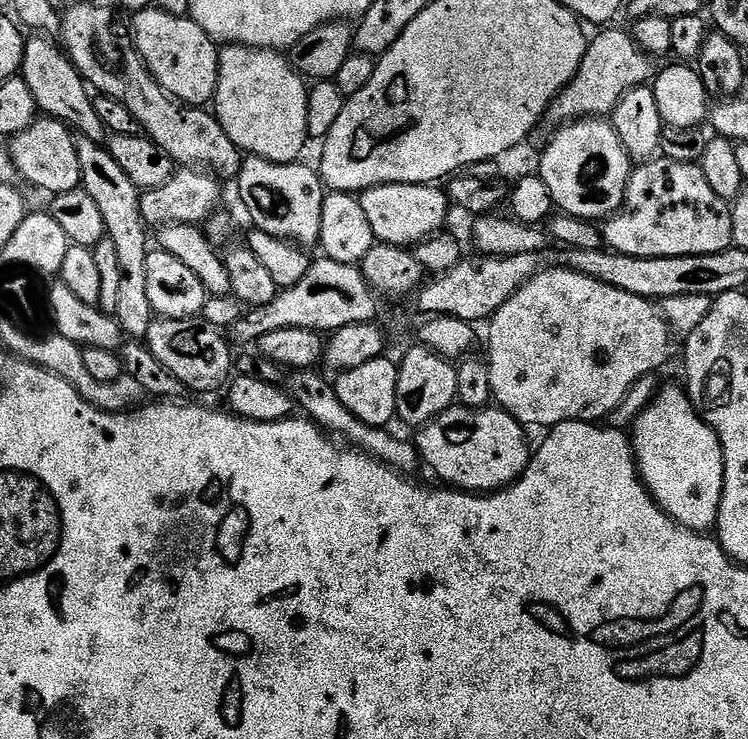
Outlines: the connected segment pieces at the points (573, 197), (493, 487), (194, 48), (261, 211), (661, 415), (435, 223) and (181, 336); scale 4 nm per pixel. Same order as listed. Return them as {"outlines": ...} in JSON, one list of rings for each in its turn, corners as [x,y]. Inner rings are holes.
{"outlines":[[[[581,118],[557,127],[540,156],[538,175],[550,190],[553,205],[565,216],[604,222],[624,205],[634,161],[626,154],[622,138],[604,118]]],[[[453,406],[423,425],[414,437],[416,450],[445,485],[473,494],[491,494],[508,487],[528,468],[530,447],[525,425],[499,406]]],[[[155,6],[141,8],[130,20],[130,31],[136,50],[144,59],[150,74],[164,91],[181,104],[204,106],[215,97],[216,83],[220,77],[220,53],[217,41],[211,40],[188,16],[166,14]]],[[[248,156],[240,165],[238,183],[240,200],[255,227],[301,246],[319,245],[326,185],[315,167],[307,168],[304,162],[275,164]]],[[[666,383],[630,428],[636,469],[654,502],[674,522],[695,532],[715,529],[724,489],[724,455],[718,434],[692,405],[687,391]]],[[[379,184],[359,193],[358,199],[379,243],[415,246],[445,227],[450,201],[438,189],[430,184]]],[[[156,318],[153,319],[150,326],[146,343],[148,349],[154,354],[154,358],[158,358],[158,362],[162,362],[162,366],[166,366],[166,370],[170,370],[170,374],[174,374],[174,378],[178,378],[178,382],[182,382],[185,389],[192,391],[193,388],[196,392],[212,392],[215,388],[221,387],[220,389],[223,389],[229,383],[230,377],[234,372],[234,352],[228,349],[229,341],[226,336],[226,341],[224,341],[224,336],[225,333],[221,329],[204,323],[203,319],[200,318],[190,320]]]]}

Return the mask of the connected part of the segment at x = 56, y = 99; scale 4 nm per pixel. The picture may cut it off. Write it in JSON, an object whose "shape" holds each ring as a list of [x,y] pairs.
{"shape":[[[32,34],[24,41],[24,66],[22,78],[30,86],[37,109],[45,117],[63,120],[79,135],[100,142],[105,139],[106,129],[95,109],[93,93],[78,69],[68,59],[65,49],[55,39],[44,34]]]}

